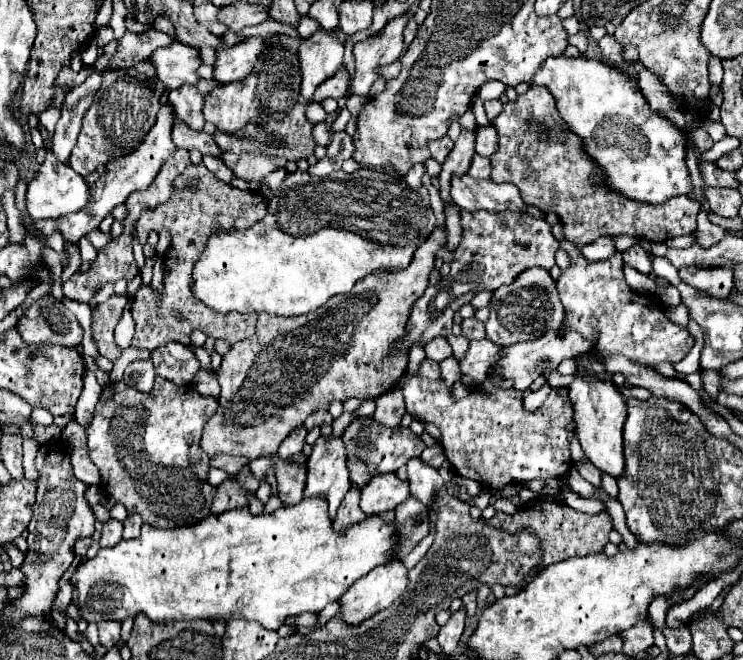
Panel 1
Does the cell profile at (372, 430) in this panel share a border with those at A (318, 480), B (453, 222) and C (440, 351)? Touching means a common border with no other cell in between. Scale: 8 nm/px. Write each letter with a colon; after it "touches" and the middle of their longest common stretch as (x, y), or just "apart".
A: touches (346, 459)
B: apart
C: apart

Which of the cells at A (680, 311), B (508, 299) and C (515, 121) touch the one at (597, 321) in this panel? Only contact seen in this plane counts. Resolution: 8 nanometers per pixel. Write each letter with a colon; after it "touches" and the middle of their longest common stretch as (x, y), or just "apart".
A: touches (671, 320)
B: touches (561, 303)
C: touches (571, 243)

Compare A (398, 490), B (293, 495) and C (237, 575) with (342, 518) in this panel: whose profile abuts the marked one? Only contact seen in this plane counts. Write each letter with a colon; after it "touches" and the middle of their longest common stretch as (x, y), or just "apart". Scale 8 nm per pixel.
A: touches (359, 504)
B: apart
C: touches (346, 529)

